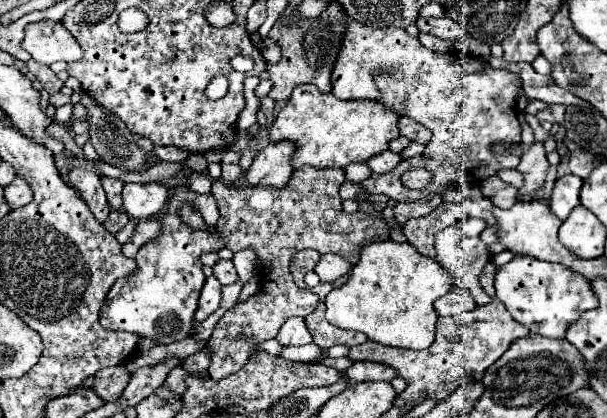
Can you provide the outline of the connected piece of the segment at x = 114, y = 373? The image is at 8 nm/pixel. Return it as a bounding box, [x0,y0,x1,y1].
[93,365,131,401]

